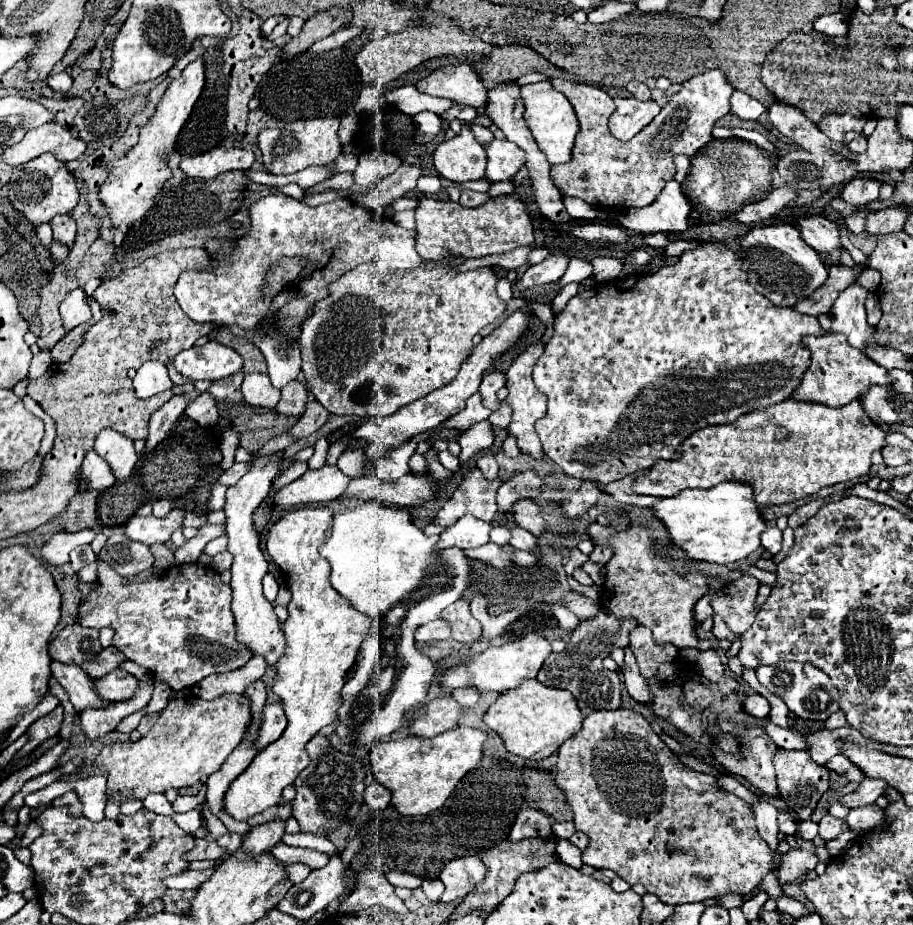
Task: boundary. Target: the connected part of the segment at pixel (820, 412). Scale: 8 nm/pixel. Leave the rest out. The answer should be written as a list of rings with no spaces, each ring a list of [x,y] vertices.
[[[785,400],[775,406],[743,414],[737,422],[707,426],[691,434],[681,446],[681,456],[677,460],[657,460],[651,472],[633,484],[633,492],[649,496],[675,496],[689,488],[709,490],[719,482],[749,482],[755,488],[755,502],[759,506],[785,504],[815,494],[825,486],[865,476],[871,468],[871,454],[883,446],[885,432],[867,418],[859,400],[851,400],[849,404],[837,408]]]

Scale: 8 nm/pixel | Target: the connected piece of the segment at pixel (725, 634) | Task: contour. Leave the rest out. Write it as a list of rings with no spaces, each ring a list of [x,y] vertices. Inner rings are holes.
[[[713,616],[713,630],[711,630],[711,634],[713,634],[713,638],[715,640],[723,640],[723,638],[727,638],[727,640],[735,640],[735,632],[731,632],[729,628],[727,628],[727,624],[723,624],[723,618],[721,616]]]

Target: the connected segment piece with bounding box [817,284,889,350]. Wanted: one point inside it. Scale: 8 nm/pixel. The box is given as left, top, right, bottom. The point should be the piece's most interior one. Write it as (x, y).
(847, 316)

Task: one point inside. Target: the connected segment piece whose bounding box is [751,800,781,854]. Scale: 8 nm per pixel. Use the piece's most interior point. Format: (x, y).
(765, 813)

